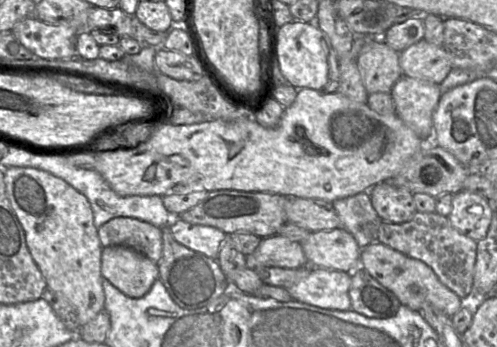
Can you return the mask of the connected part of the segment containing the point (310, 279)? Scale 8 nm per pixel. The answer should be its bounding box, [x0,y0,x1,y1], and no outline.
[287,267,351,309]

